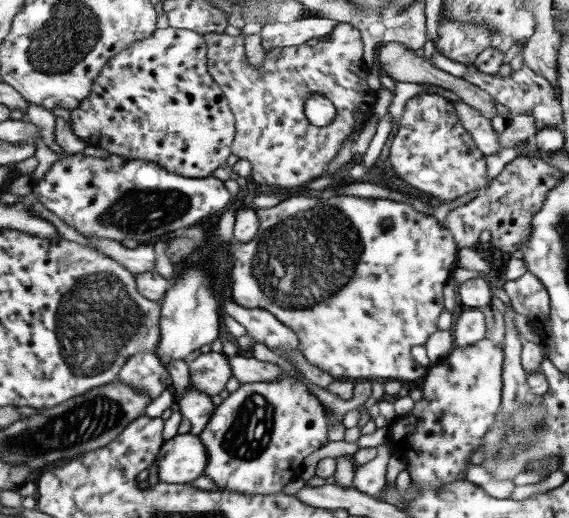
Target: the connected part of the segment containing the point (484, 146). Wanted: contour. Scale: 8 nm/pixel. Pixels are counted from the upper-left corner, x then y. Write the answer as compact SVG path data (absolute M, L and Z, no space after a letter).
M451 102L455 105L464 129L470 132L478 149L485 156L498 153L498 150L501 148L499 133L492 128L490 120L485 118L480 111L466 105L464 102Z

